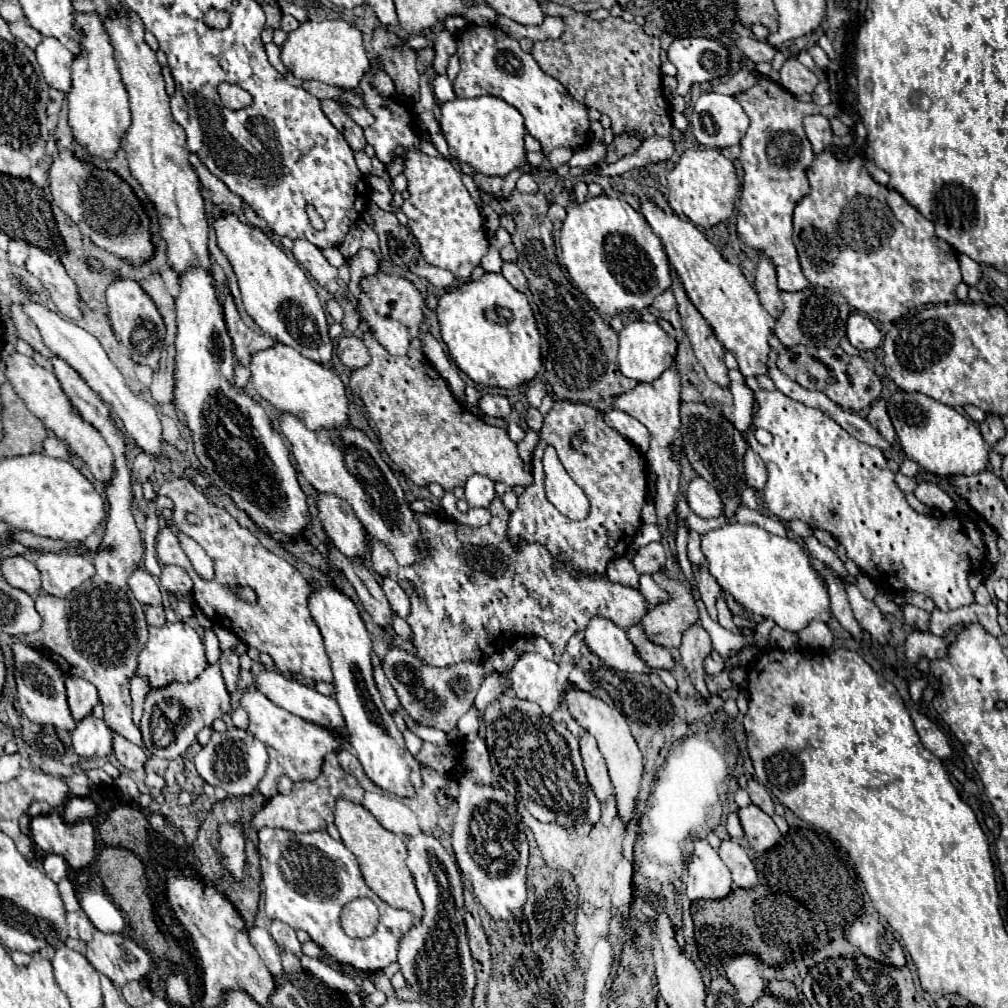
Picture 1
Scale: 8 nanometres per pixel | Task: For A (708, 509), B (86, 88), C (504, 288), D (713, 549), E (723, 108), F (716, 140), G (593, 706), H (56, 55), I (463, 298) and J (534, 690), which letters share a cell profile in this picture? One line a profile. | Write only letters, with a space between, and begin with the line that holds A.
A
B
C I
D
E F
G
H
J

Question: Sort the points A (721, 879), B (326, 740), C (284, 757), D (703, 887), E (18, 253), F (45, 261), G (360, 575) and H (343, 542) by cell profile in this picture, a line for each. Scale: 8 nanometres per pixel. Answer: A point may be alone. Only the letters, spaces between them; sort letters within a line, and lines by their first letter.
A D
B C
E
F
G
H

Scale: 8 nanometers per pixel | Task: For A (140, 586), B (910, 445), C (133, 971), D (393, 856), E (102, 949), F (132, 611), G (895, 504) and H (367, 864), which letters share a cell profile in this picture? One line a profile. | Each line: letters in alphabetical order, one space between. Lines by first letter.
A
B
C E
D H
F
G

